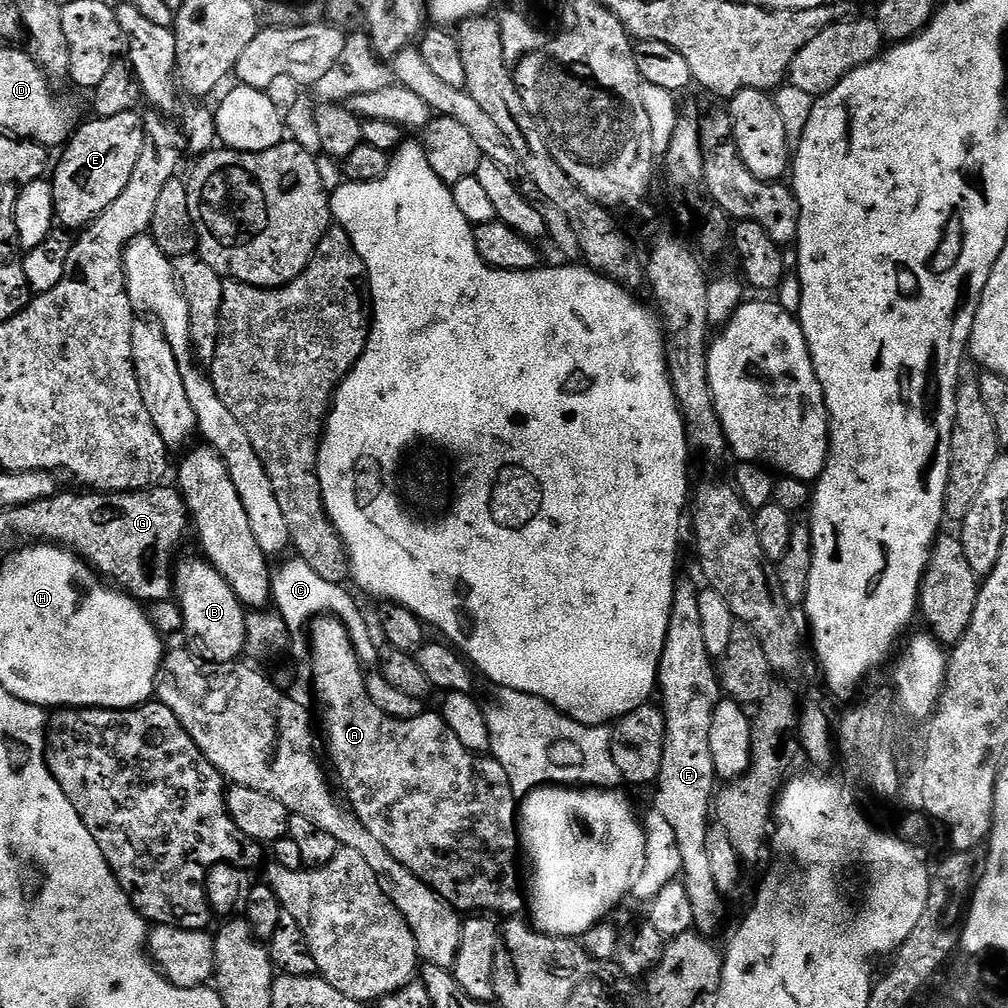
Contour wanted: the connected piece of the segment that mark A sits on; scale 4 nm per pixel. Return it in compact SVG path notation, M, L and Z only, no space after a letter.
M318 616L312 621L311 664L328 756L348 795L347 807L355 812L362 826L457 913L480 914L483 908L489 908L500 918L512 918L523 908L525 911L526 900L520 897L520 876L516 873L518 797L495 756L466 750L454 730L446 726L444 717L435 711L425 711L423 716L409 720L382 714L370 700L365 665L352 645L347 626L337 616Z

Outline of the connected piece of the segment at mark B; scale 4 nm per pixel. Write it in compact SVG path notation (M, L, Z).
M204 558L182 560L174 568L174 596L180 599L184 632L192 639L191 647L196 655L213 664L237 663L246 646L246 608L212 563Z

